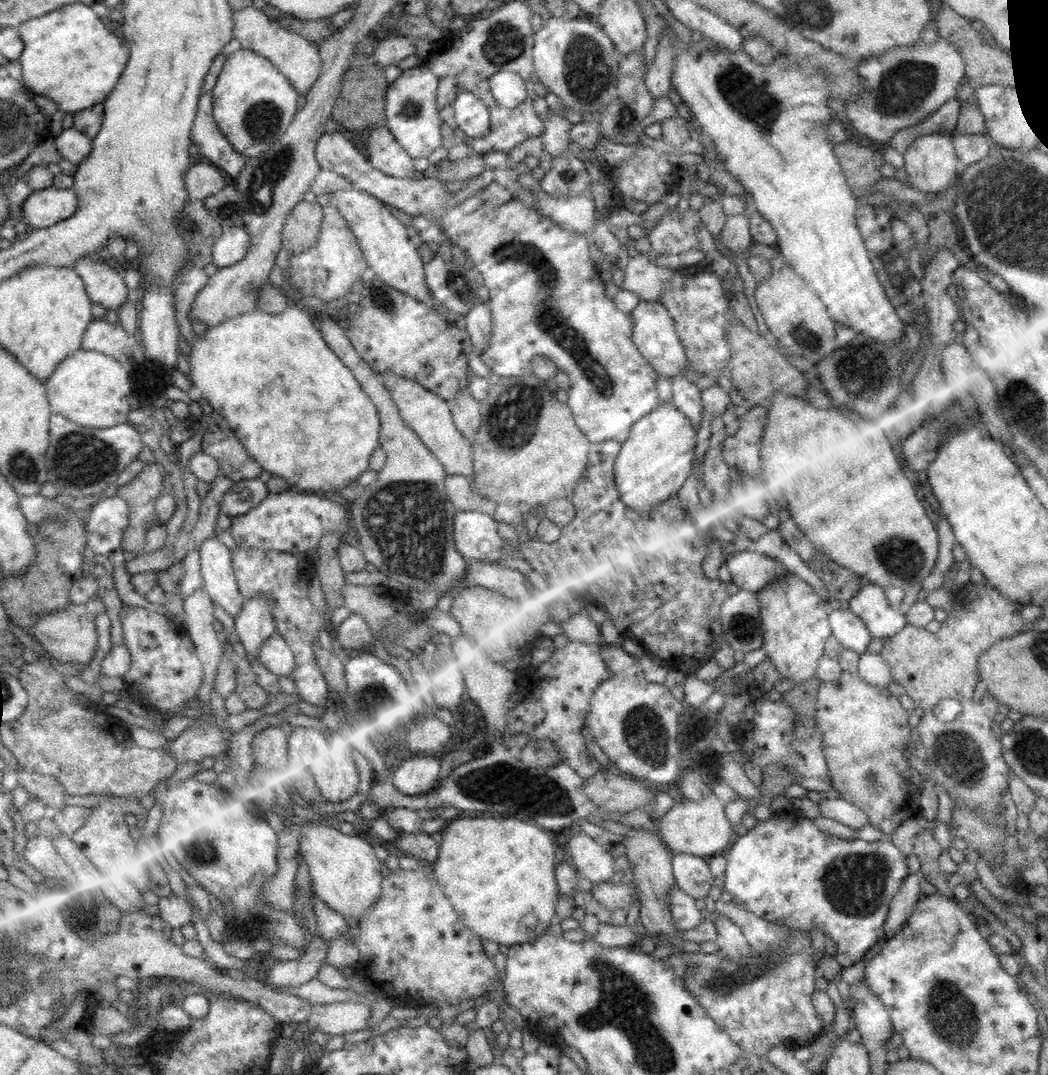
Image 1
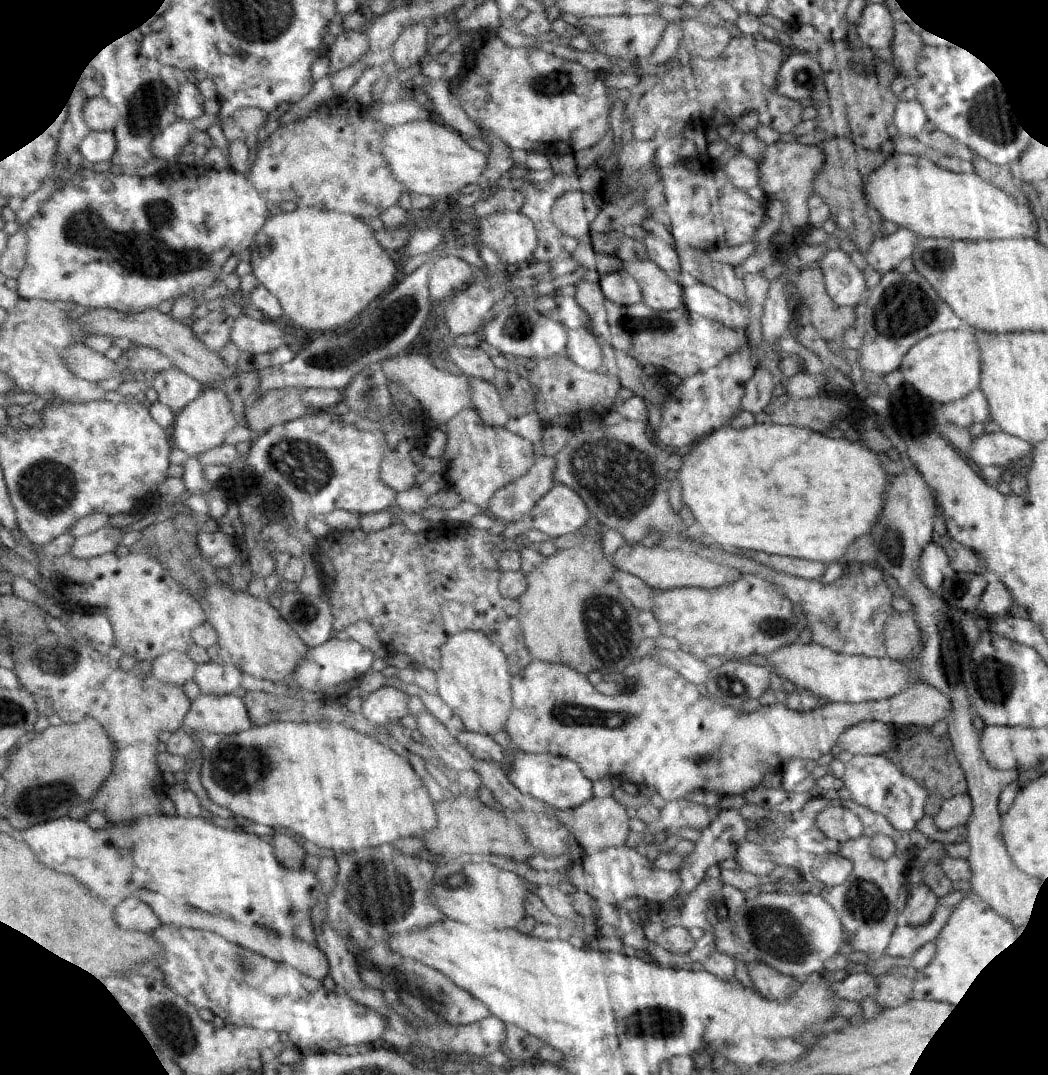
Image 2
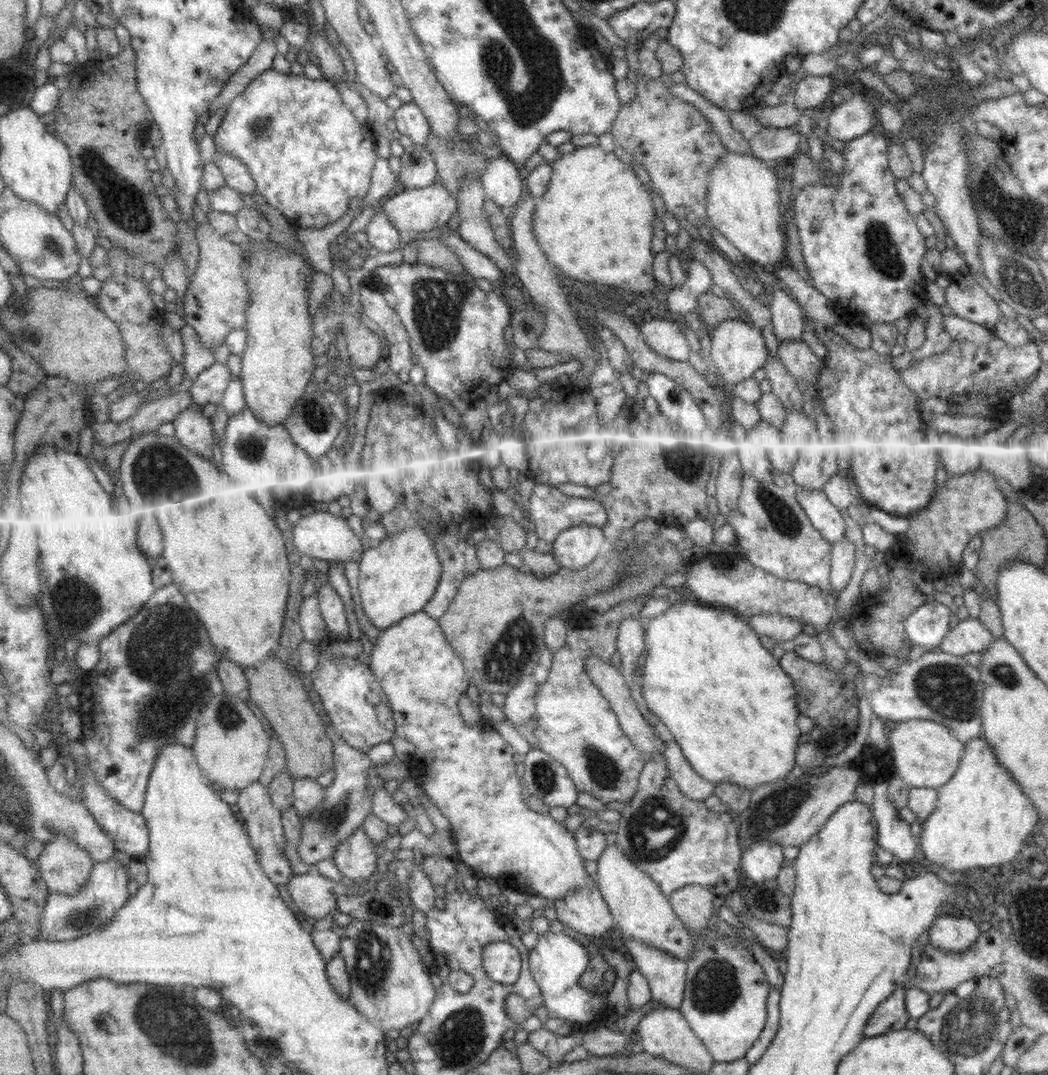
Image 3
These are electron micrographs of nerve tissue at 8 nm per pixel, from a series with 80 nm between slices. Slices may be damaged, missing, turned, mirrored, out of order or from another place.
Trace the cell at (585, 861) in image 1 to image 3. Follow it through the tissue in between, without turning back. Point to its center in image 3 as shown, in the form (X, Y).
(500, 180)

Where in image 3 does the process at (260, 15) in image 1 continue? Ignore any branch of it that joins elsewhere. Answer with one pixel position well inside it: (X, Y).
(663, 1033)

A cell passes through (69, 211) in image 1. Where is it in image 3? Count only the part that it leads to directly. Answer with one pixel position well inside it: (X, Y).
(949, 934)

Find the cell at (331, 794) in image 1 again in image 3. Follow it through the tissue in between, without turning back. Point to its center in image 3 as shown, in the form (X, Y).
(738, 348)

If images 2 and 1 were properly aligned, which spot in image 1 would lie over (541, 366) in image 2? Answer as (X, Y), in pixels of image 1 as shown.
(393, 658)

